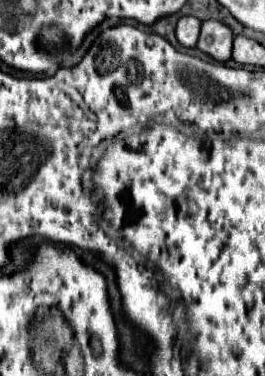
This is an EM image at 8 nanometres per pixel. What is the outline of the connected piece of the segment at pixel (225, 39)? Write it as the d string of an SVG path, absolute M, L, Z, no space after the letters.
M203 21L201 37L197 41L197 49L211 55L217 61L227 61L231 57L233 33L227 25L219 21Z

